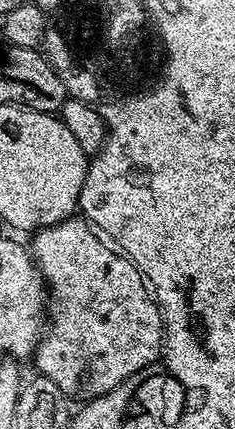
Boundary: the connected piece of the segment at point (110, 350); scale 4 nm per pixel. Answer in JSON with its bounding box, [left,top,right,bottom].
[32,217,162,400]

